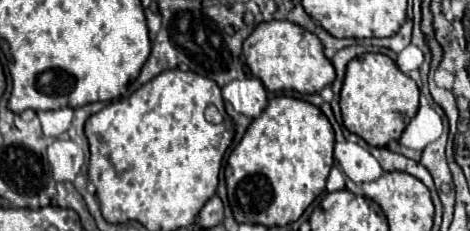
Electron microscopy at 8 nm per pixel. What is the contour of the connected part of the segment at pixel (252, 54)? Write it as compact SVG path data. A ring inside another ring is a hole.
M287 20L261 22L243 42L243 56L251 74L263 80L263 86L271 92L295 90L299 94L315 94L325 86L331 86L335 80L335 68L325 58L321 40Z

